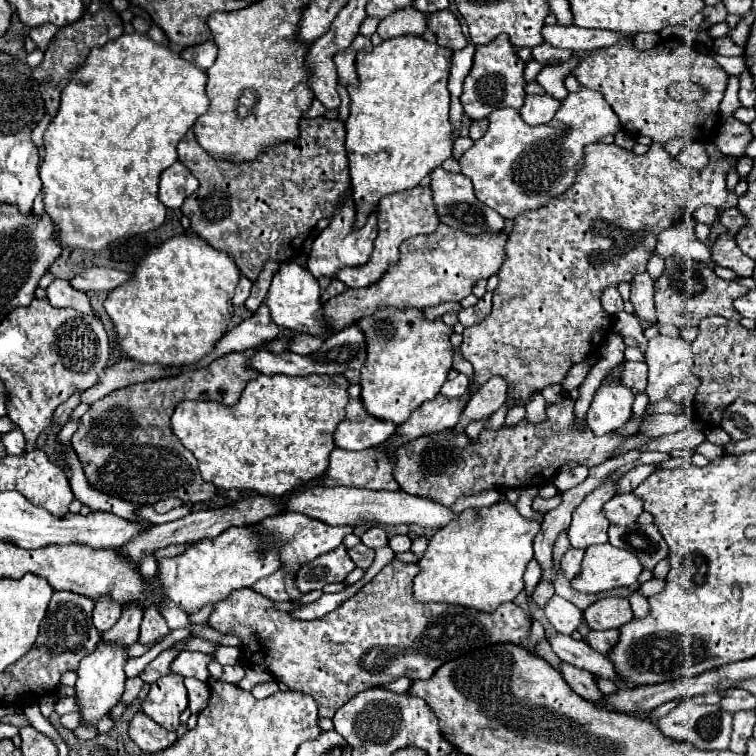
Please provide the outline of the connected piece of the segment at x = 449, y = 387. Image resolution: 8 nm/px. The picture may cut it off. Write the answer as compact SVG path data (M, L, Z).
M458 374L454 380L448 380L442 386L440 394L448 396L448 398L456 398L456 396L462 396L466 392L466 388L468 388L468 378L464 374Z

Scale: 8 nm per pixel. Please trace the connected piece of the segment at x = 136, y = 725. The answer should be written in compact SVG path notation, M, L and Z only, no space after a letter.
M142 712L132 718L128 734L144 752L160 752L164 748L170 748L178 740L174 732L164 730Z

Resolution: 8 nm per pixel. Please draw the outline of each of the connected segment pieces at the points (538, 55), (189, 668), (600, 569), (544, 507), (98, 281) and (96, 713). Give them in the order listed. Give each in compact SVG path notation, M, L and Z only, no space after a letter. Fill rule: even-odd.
M544 42L544 44L540 44L540 46L536 46L536 48L532 50L532 56L534 56L534 60L540 62L542 66L548 66L550 60L558 60L558 62L568 60L568 58L572 56L572 52L570 52L570 50L562 50L562 48L554 48L554 46L550 46L550 44Z
M180 652L172 662L172 672L182 676L194 676L198 680L208 680L208 664L212 662L210 654L204 652Z
M606 542L586 548L582 570L570 584L576 592L598 594L618 586L636 584L640 572L642 564L636 556Z
M558 494L558 496L554 496L554 498L550 498L550 500L546 500L546 498L542 498L542 496L536 496L536 498L534 498L534 502L532 502L532 508L544 514L544 512L548 512L548 510L556 508L558 504L560 504L560 494Z
M88 268L70 284L82 292L110 292L130 280L130 274L114 268Z
M100 640L98 648L84 656L82 662L80 662L80 668L78 668L78 682L76 682L76 696L78 696L78 702L82 706L82 724L96 724L98 718L102 714L108 714L116 702L120 700L122 692L124 692L124 682L126 682L126 664L128 664L128 646L120 644L120 642L106 642L106 640Z

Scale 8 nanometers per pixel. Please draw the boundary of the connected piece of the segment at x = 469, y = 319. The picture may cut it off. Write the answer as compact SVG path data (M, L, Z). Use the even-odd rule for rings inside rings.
M488 292L478 300L478 304L474 308L466 308L466 310L460 310L458 312L458 320L464 328L470 328L474 324L480 324L482 320L486 320L486 316L490 314L490 308L492 308L492 302L488 300Z

